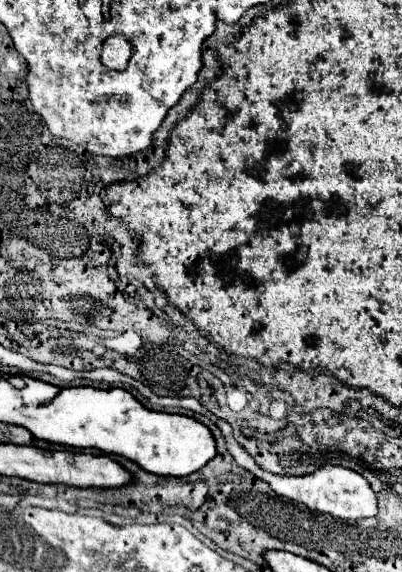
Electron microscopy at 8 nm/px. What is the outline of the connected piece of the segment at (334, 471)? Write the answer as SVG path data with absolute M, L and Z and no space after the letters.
M220 419L218 421L218 427L222 427L222 435L226 437L226 447L228 447L228 453L236 459L236 463L248 471L252 471L258 479L264 479L274 493L282 495L282 497L288 497L292 501L300 501L304 503L308 509L312 511L320 511L320 513L328 513L336 519L342 519L342 521L356 521L356 519L364 519L364 517L374 517L378 513L378 499L376 499L376 493L370 489L368 481L352 471L352 469L346 469L346 467L340 467L340 465L324 465L320 469L316 469L314 473L310 475L304 475L304 477L282 477L282 475L274 475L274 473L268 473L264 469L260 469L254 461L254 457L242 447L238 445L238 441L234 439L234 431L230 427L228 421Z

